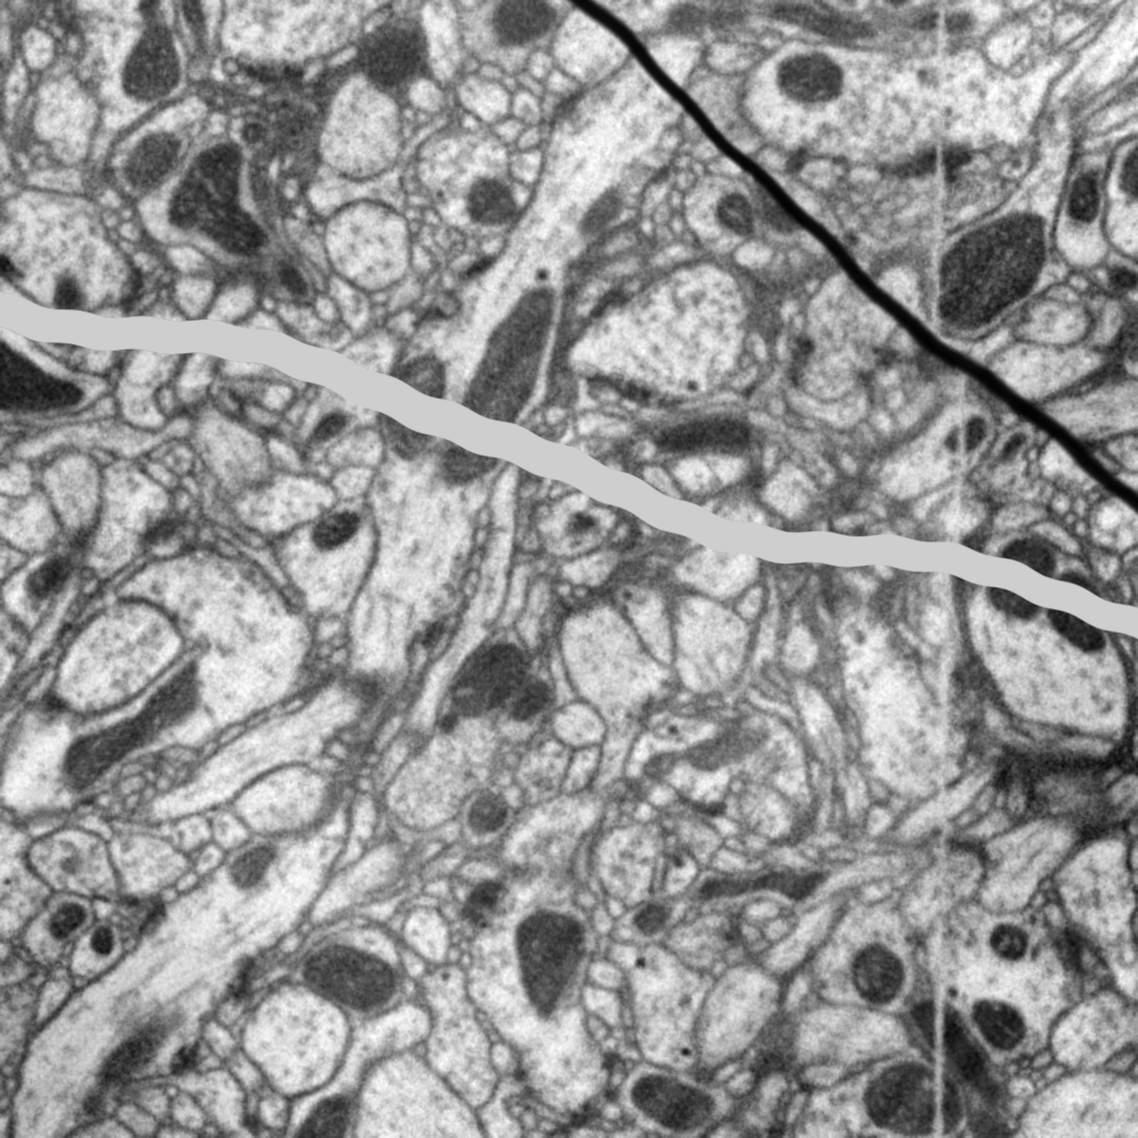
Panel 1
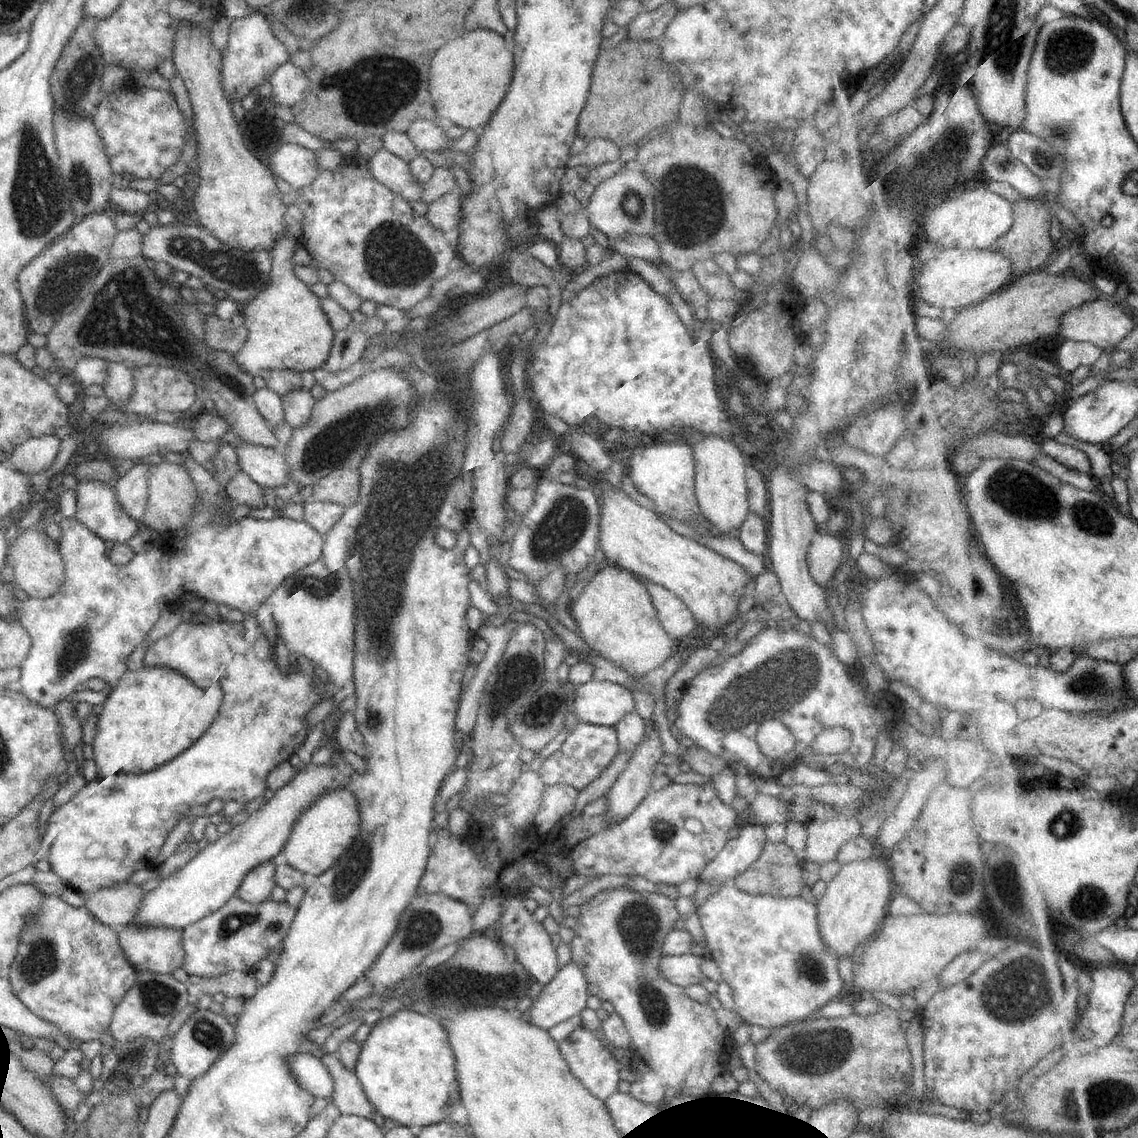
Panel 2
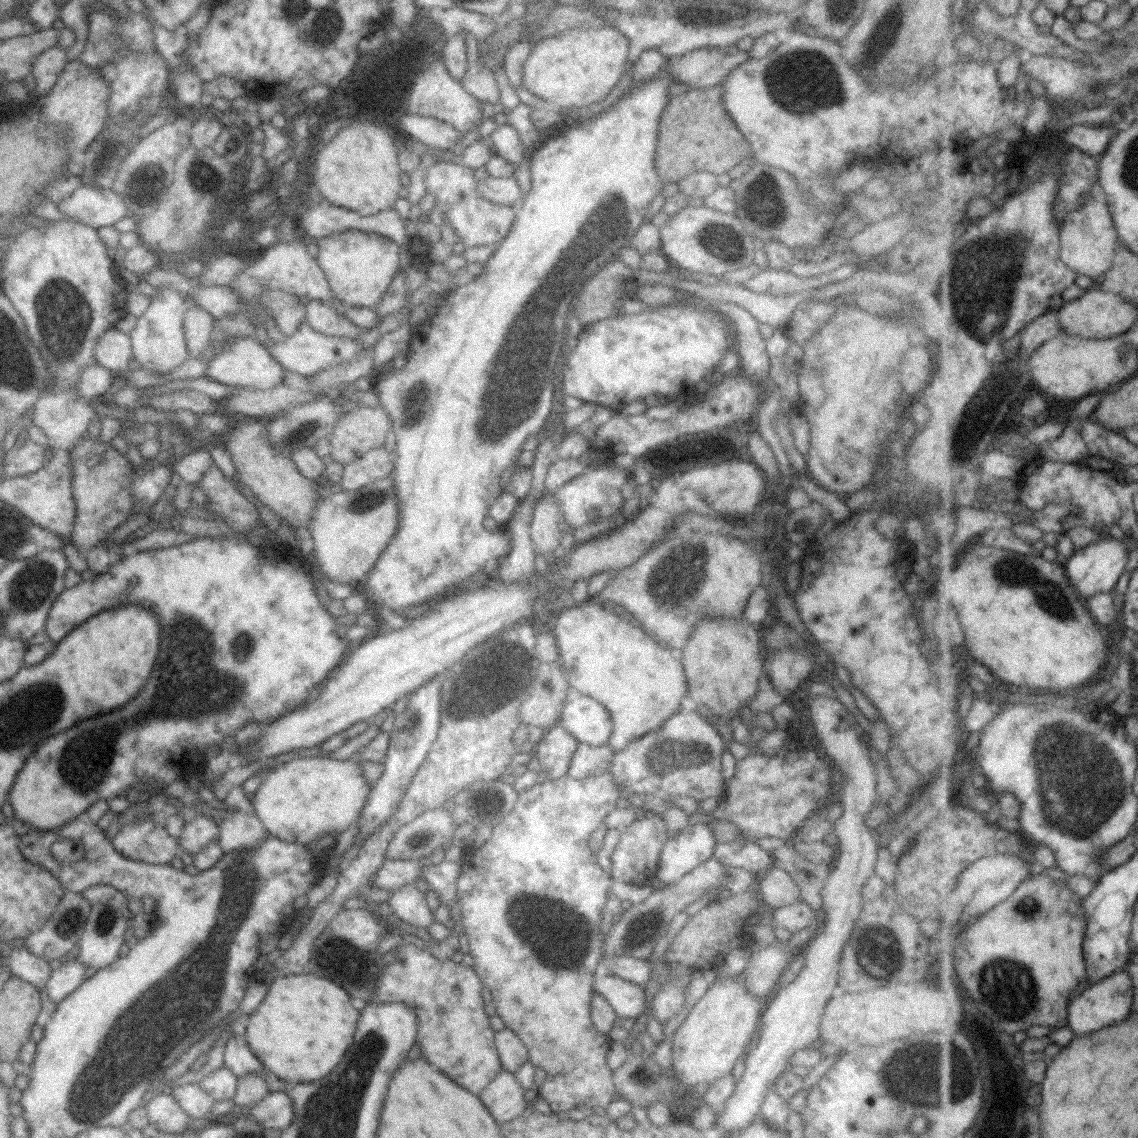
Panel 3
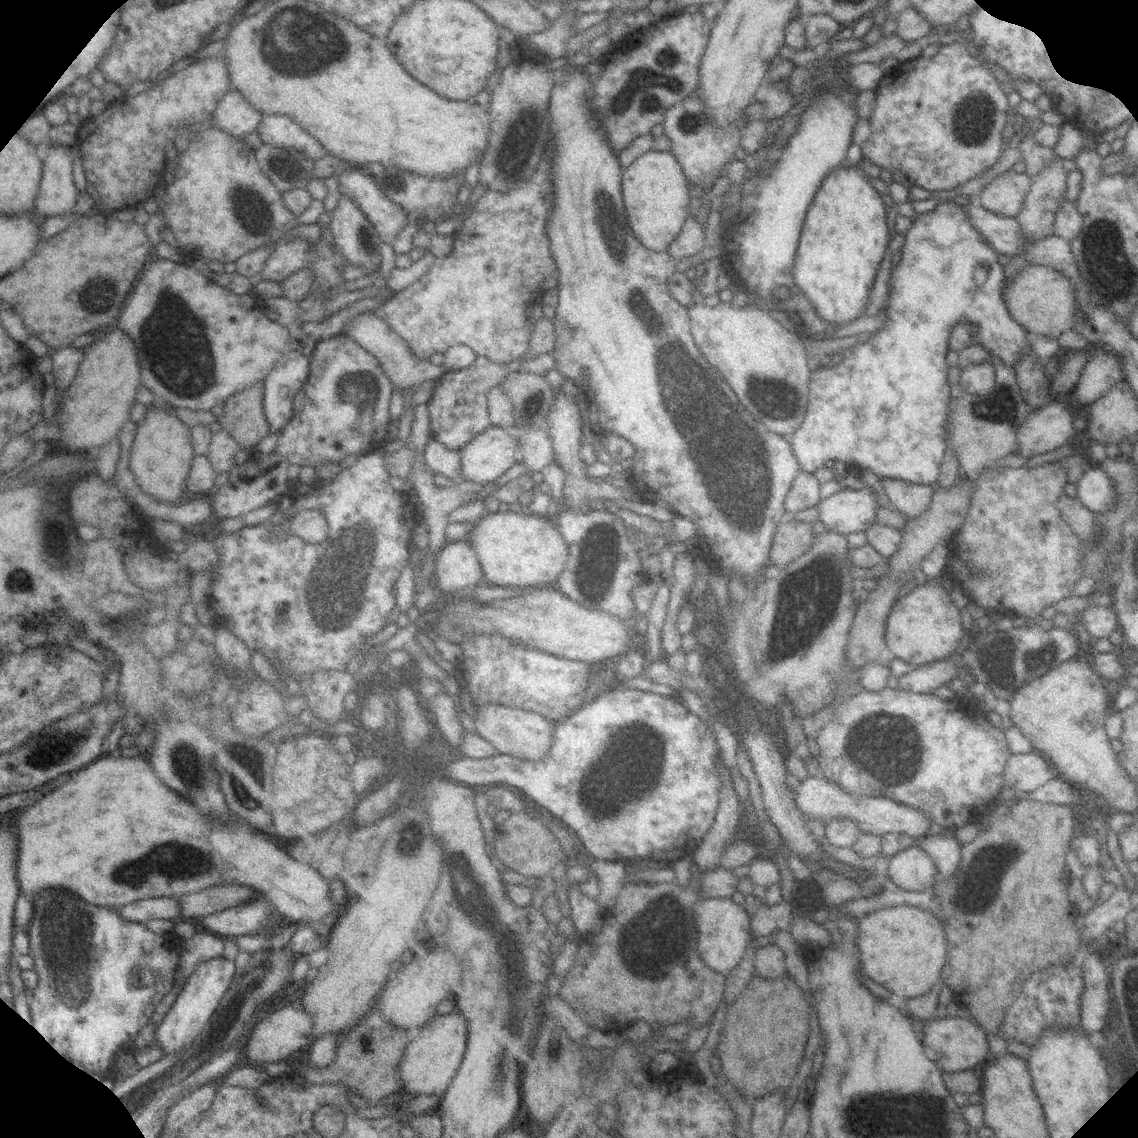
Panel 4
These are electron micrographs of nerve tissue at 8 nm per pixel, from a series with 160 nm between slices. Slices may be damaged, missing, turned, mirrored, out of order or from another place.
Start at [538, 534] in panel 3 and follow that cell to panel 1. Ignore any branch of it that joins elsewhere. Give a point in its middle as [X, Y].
[541, 595]

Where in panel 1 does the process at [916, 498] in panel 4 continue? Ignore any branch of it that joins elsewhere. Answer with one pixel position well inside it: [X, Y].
[284, 456]

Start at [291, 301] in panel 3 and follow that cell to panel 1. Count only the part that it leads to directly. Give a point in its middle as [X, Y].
[298, 318]

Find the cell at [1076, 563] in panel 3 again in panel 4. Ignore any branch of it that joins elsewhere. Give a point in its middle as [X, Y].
[208, 982]

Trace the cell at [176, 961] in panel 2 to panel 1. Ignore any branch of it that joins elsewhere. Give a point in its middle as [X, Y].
[71, 861]

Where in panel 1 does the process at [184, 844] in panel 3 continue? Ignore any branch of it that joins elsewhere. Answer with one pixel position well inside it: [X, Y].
[190, 833]

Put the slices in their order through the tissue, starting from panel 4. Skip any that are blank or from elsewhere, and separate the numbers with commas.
4, 2, 1, 3

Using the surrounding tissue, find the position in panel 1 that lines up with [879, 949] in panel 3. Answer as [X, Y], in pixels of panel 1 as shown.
[874, 968]

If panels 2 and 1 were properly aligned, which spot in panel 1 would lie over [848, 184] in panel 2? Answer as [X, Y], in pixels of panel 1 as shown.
[926, 254]

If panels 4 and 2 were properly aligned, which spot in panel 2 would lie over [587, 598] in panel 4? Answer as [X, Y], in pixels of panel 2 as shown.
[577, 530]

